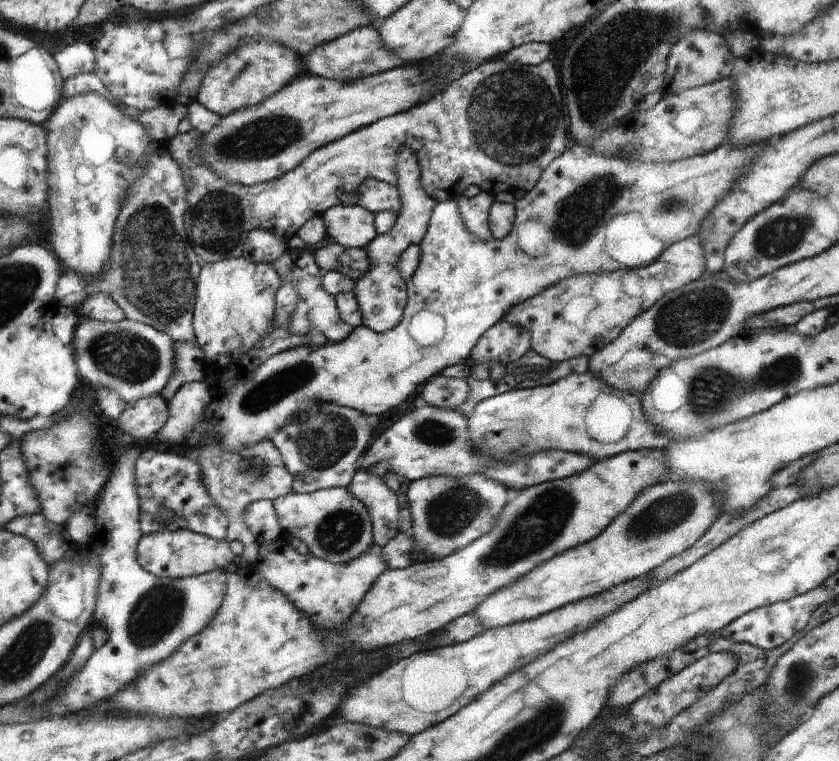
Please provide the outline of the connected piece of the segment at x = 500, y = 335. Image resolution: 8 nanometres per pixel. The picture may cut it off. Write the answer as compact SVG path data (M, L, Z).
M499 320L478 339L472 349L471 364L502 363L520 360L531 349L531 334L519 324L513 325L510 321Z

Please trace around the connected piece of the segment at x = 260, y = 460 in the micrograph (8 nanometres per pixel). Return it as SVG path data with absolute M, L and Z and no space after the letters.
M217 439L206 443L191 443L199 456L202 467L203 483L217 507L228 517L227 538L229 542L240 541L244 546L256 542L254 534L248 530L243 516L248 505L260 499L269 501L294 492L294 477L287 471L282 455L268 439L255 445L241 448L238 452L224 450Z

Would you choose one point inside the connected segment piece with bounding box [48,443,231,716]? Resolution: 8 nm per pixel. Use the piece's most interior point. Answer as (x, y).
(148, 617)

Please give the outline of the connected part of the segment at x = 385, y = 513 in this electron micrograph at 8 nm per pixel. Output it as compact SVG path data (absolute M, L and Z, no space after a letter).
M360 468L347 486L368 510L373 524L374 547L386 546L400 532L398 530L398 495L392 492L382 478Z

